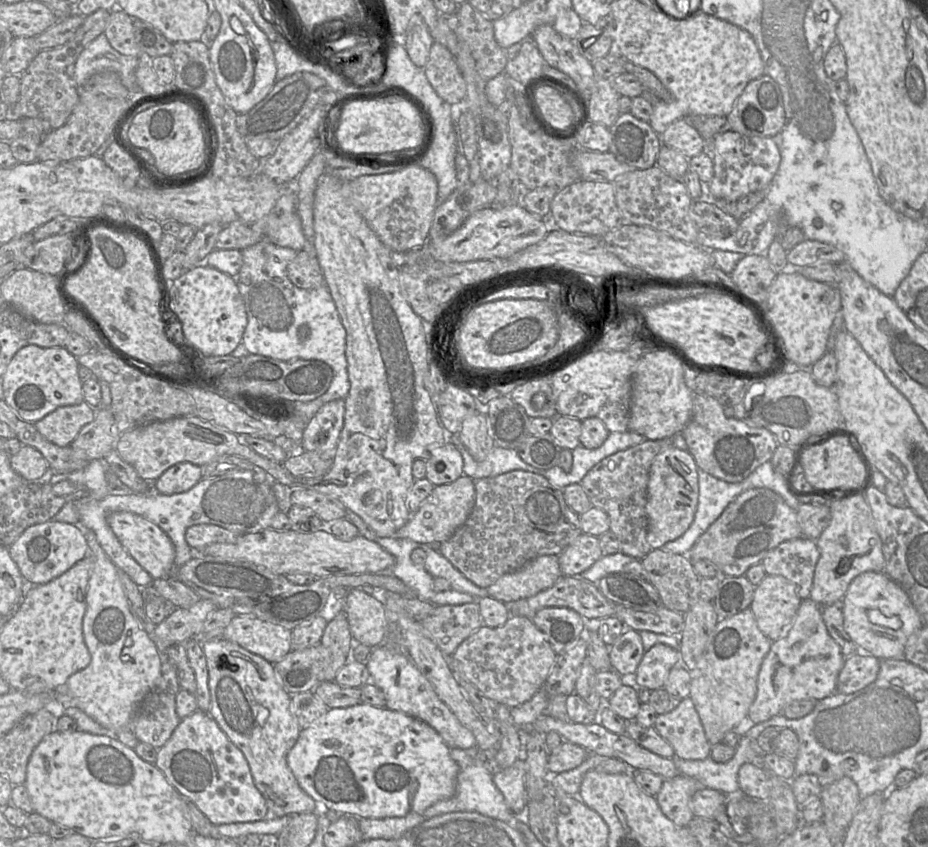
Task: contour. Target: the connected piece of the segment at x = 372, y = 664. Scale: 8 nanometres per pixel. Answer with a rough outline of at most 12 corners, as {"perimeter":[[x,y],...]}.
{"perimeter":[[379,646],[365,665],[386,708],[424,721],[450,749],[472,732],[407,656]]}

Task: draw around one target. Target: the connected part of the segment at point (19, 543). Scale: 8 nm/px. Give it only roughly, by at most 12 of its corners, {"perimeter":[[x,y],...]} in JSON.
{"perimeter":[[29,526],[8,549],[29,585],[90,555],[81,526]]}

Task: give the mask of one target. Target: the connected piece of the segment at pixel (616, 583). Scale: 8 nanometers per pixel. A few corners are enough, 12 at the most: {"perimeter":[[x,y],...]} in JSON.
{"perimeter":[[610,573],[594,585],[613,604],[640,612],[665,607],[645,578]]}

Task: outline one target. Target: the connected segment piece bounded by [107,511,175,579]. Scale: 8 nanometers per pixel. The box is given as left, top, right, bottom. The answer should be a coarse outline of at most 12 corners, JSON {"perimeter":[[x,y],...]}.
{"perimeter":[[128,511],[107,523],[153,579],[171,577],[175,548],[157,524]]}

